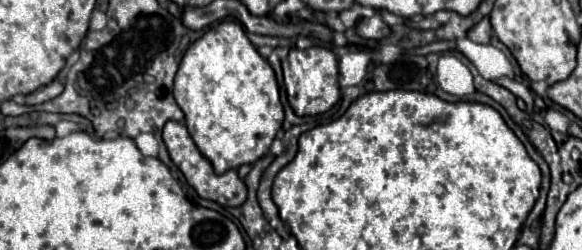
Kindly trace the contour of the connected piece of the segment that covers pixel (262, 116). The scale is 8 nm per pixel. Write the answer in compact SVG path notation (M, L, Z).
M238 21L210 27L188 47L174 77L174 99L184 111L190 137L216 173L258 161L282 129L284 109L274 69L256 51Z

